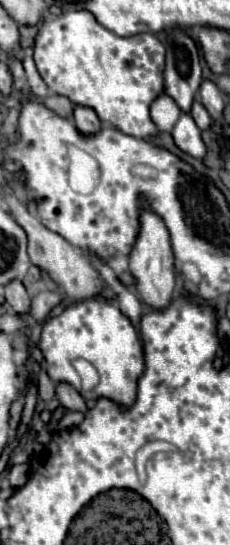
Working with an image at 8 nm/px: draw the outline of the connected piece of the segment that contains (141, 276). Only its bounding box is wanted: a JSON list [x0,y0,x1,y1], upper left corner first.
[128,206,176,310]

